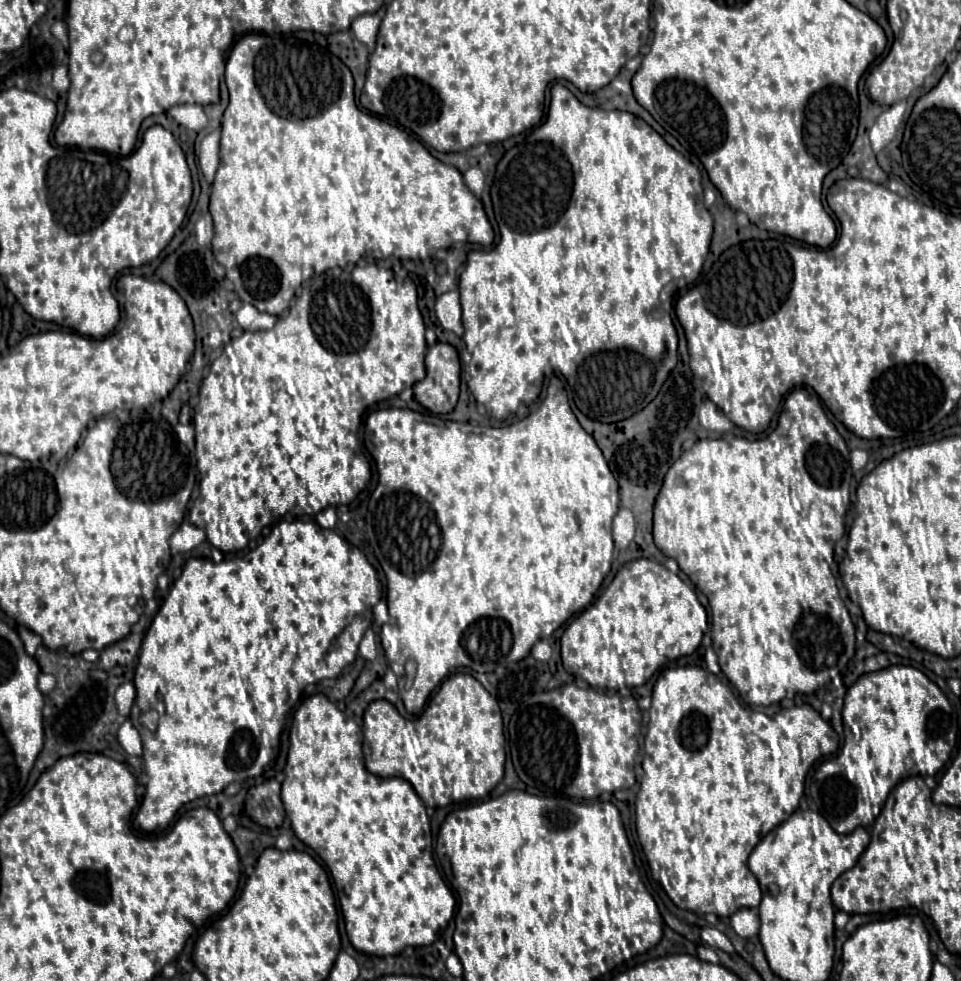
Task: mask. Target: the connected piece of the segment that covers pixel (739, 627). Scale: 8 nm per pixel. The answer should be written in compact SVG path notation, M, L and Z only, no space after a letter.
M798 387L790 391L782 407L778 427L768 437L756 441L748 441L744 437L732 437L732 441L730 437L698 439L688 451L680 453L680 457L670 465L670 469L664 475L664 483L654 503L654 543L664 555L672 557L678 563L678 567L690 577L690 581L694 581L694 585L708 597L712 611L712 647L718 655L722 673L728 677L730 683L736 685L740 697L746 703L766 707L782 699L794 699L796 693L814 693L818 687L830 685L834 677L842 675L856 651L854 623L850 619L846 605L826 605L840 597L838 585L830 571L830 563L834 561L834 545L844 535L844 515L850 503L850 481L852 467L848 461L848 447L836 431L836 427L832 425L832 421L826 417L818 395L808 387Z

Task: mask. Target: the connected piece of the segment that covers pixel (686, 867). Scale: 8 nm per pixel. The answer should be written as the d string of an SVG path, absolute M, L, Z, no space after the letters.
M670 667L664 669L652 689L652 705L648 709L650 721L648 721L648 733L644 739L644 777L640 783L640 791L636 795L636 829L638 839L642 844L653 878L663 887L670 899L681 909L694 911L694 913L716 913L718 917L730 917L742 907L756 909L760 905L760 885L752 871L748 871L748 855L754 849L754 843L766 835L766 831L772 831L786 819L786 815L792 815L798 809L800 797L804 793L804 779L812 763L836 753L838 749L838 735L832 729L830 721L824 721L820 713L810 705L794 705L788 709L780 709L776 713L776 719L768 717L762 711L750 711L744 709L728 685L724 685L714 673L702 669L702 667Z

